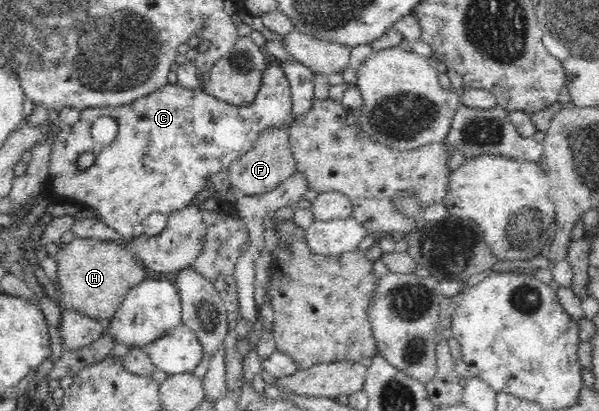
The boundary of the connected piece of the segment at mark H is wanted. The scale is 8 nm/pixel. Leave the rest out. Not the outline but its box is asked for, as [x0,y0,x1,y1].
[55,237,146,323]

